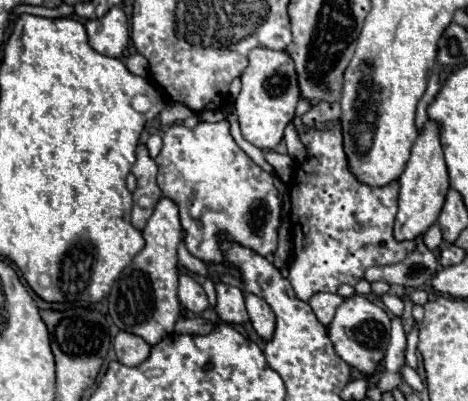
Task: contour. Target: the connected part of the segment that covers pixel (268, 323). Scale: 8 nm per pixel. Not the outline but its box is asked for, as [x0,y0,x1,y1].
[245,293,275,341]

